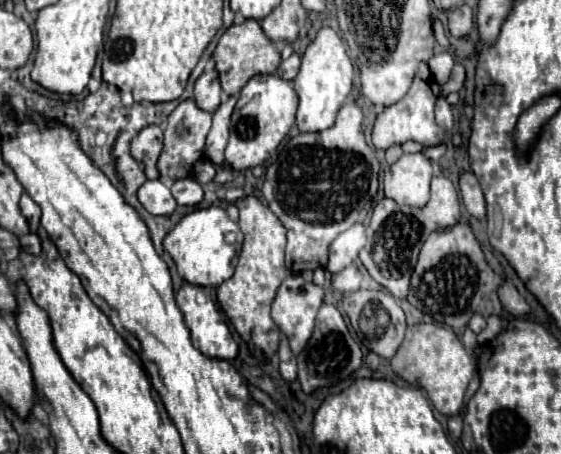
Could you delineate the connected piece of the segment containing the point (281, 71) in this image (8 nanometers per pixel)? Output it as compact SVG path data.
M293 53L289 59L285 59L285 61L281 61L281 65L279 65L279 69L277 69L277 75L281 77L281 79L285 79L285 81L291 81L297 73L299 73L299 55L297 53Z

